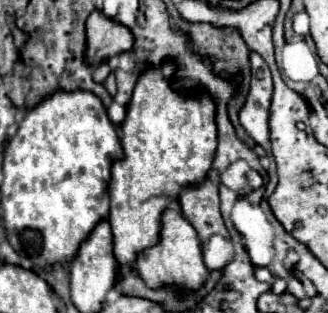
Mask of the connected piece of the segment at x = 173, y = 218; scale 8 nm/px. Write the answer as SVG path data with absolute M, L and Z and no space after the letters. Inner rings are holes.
M166 207L160 217L162 229L158 235L158 243L144 249L136 255L136 271L146 281L148 287L160 287L160 285L182 285L186 289L198 289L208 279L208 269L202 259L202 243L194 231L194 227L188 223L188 219L172 207Z

